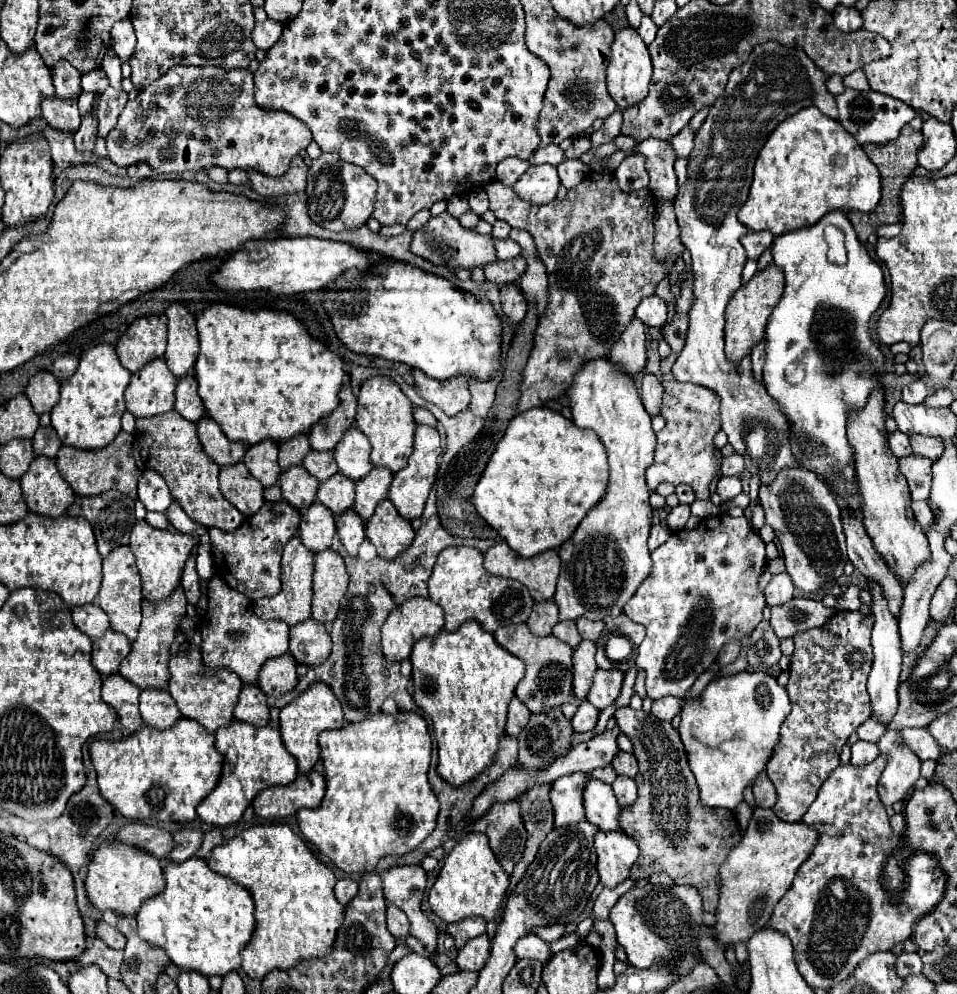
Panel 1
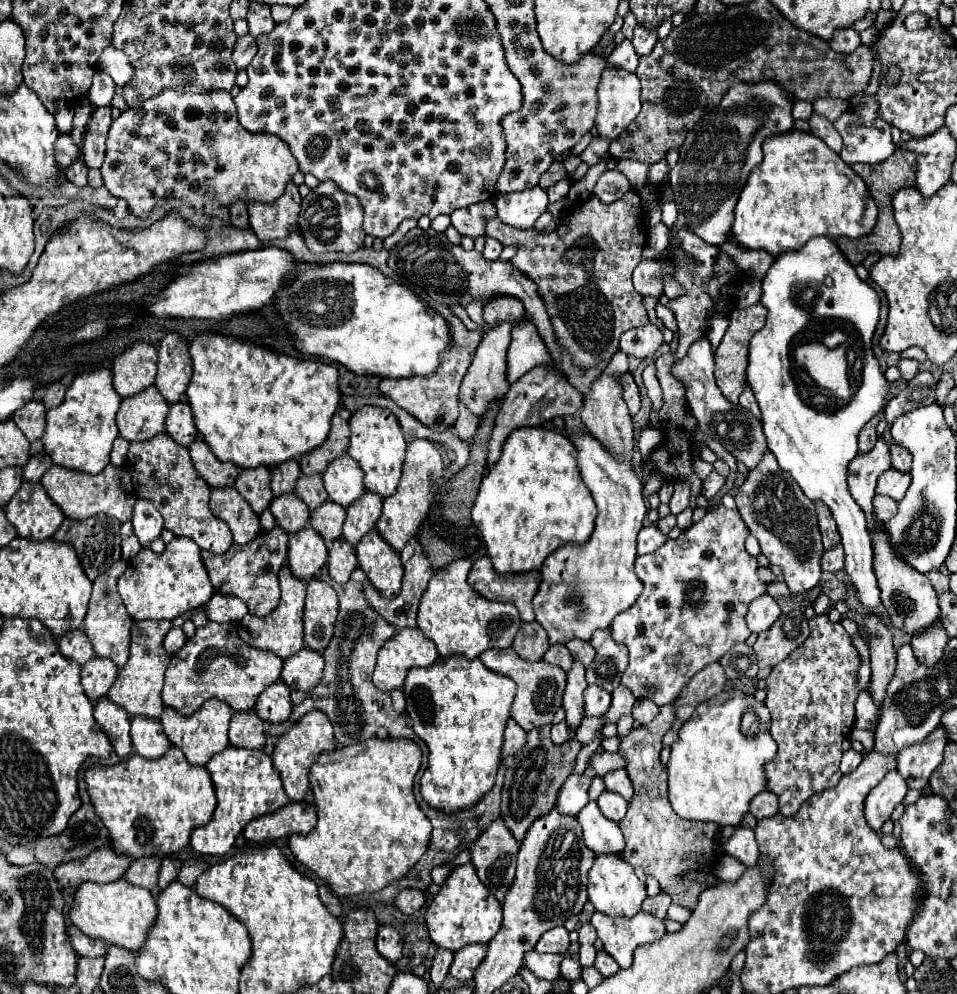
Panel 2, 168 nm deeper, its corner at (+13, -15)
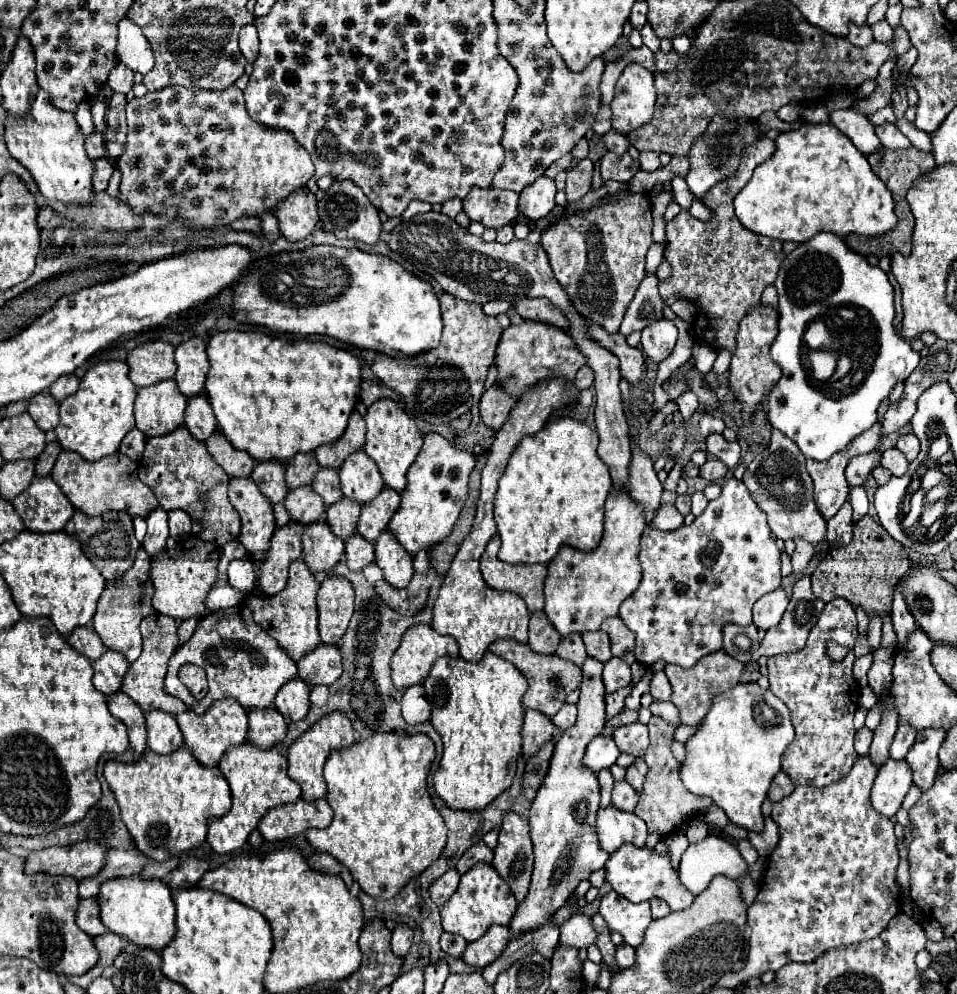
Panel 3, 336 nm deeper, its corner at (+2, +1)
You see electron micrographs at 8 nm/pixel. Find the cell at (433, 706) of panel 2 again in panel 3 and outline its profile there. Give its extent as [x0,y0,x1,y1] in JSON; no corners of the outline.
[422,652,528,810]

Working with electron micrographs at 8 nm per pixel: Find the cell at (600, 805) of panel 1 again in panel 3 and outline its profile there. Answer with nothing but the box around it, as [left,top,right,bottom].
[596,806,648,852]

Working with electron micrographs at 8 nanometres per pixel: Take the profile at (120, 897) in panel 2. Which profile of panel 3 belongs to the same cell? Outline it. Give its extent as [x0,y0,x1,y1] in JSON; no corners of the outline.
[96,876,176,950]

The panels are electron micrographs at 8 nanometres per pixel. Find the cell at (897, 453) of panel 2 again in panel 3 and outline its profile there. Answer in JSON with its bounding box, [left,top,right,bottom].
[896,432,920,462]

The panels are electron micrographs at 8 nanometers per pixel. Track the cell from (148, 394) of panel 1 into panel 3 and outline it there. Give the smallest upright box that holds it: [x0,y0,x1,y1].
[134,380,186,436]

